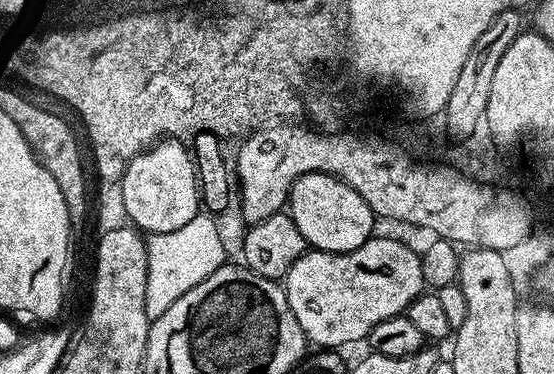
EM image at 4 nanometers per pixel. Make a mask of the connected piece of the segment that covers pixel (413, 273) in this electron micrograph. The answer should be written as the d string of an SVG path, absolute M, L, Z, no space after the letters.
M372 237L355 251L315 251L306 252L288 269L284 276L284 286L288 305L300 321L307 340L319 343L322 349L342 349L345 343L365 340L377 323L403 314L416 296L423 294L422 260L419 252L413 251L398 239L378 239Z

